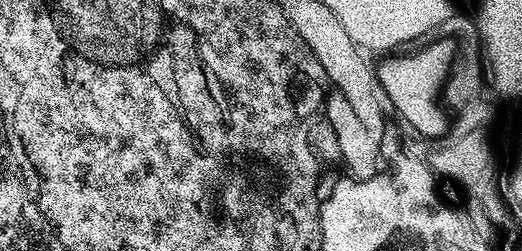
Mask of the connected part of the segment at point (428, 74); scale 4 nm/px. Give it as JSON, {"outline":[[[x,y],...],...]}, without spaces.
{"outline":[[[450,38],[441,39],[418,49],[417,52],[405,51],[403,54],[385,55],[381,59],[384,61],[376,68],[376,73],[384,82],[383,87],[388,101],[396,103],[401,112],[404,112],[402,117],[406,122],[414,125],[414,130],[426,132],[431,136],[443,132],[447,121],[445,105],[440,104],[439,92],[443,90],[444,83],[448,80],[447,72],[457,63],[455,41]]]}

